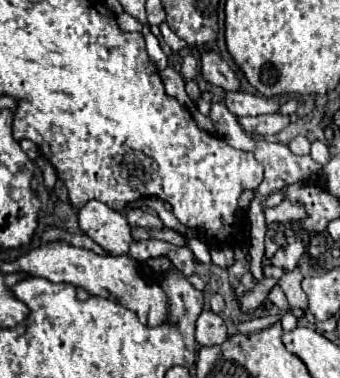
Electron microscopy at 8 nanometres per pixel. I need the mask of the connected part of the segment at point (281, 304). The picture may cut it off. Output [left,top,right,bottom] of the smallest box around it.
[267,285,291,311]

